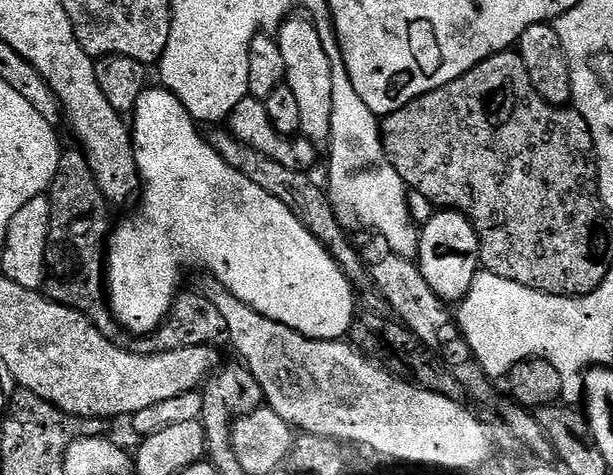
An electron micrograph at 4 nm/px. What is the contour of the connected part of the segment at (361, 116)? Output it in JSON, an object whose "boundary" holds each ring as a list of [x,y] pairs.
{"boundary":[[[336,55],[333,66],[333,112],[331,114],[331,161],[327,164],[327,180],[331,183],[329,195],[335,215],[348,225],[360,224],[372,228],[388,250],[407,260],[419,255],[420,225],[411,221],[411,204],[407,201],[407,183],[393,170],[383,149],[381,120],[365,106],[361,94],[353,90],[353,78],[345,66],[345,58]]]}

